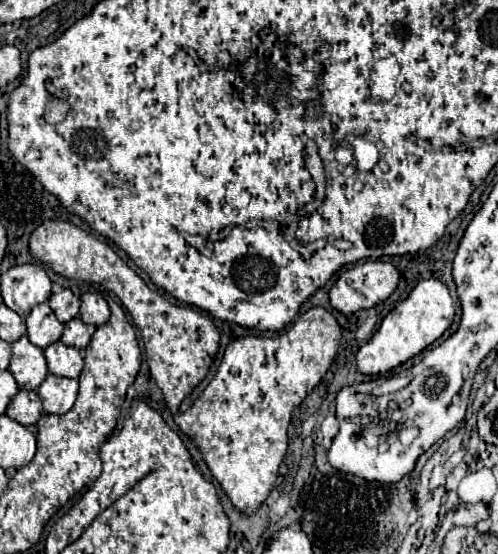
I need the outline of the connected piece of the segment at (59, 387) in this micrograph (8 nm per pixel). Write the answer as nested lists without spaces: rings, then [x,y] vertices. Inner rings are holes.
[[[50,374],[38,388],[38,394],[48,414],[66,414],[78,396],[78,380]]]

